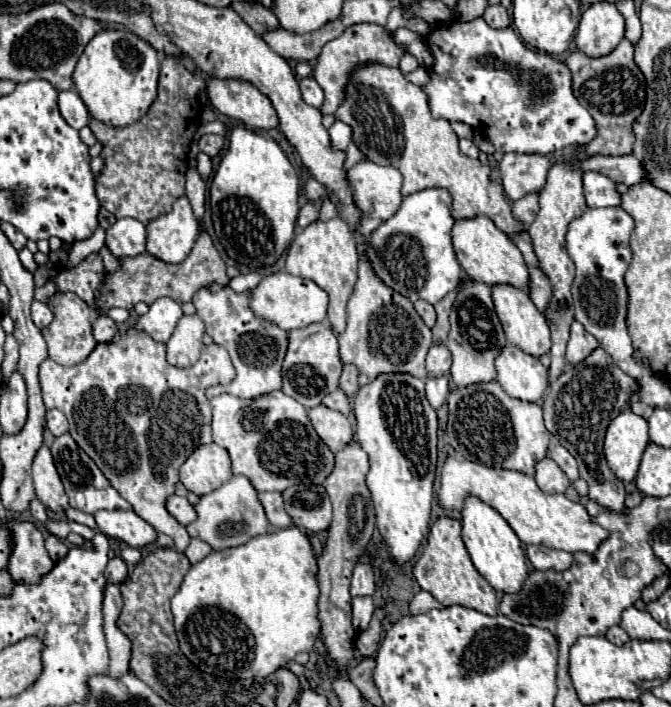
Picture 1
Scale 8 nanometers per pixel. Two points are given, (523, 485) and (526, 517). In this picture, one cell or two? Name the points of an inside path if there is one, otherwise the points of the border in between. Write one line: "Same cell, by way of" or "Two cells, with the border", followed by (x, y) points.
Same cell, by way of (524, 510)

